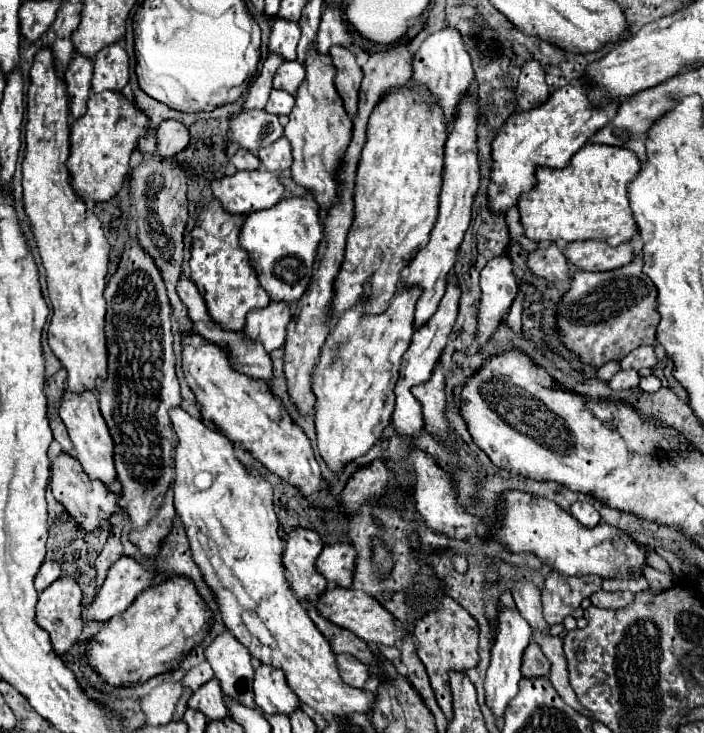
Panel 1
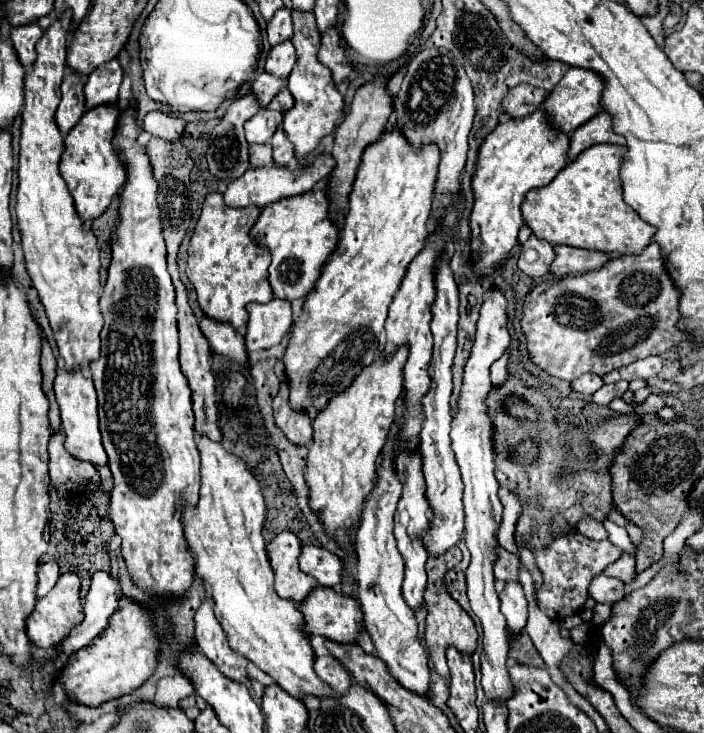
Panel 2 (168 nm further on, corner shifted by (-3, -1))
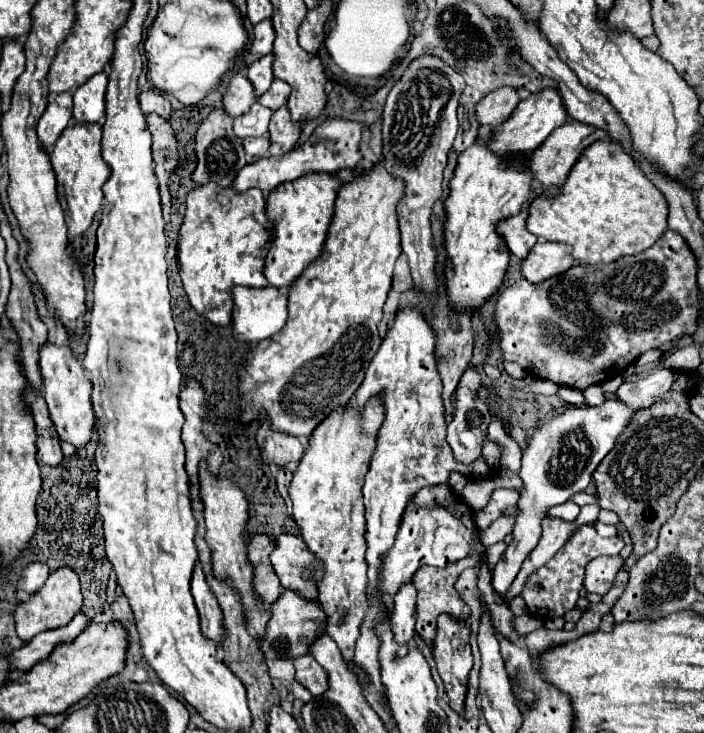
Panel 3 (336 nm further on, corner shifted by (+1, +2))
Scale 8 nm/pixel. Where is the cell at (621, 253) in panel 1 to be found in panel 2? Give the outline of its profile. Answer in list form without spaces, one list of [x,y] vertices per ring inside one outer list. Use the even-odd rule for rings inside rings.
[[[555,245],[553,249],[555,249],[555,261],[551,263],[551,275],[557,279],[565,275],[595,271],[607,261],[607,255],[599,251],[587,251],[569,245]]]

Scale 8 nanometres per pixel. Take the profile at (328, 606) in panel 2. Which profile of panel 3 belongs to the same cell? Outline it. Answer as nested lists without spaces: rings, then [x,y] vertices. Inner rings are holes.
[[[283,590],[279,600],[271,604],[271,620],[267,624],[261,650],[265,658],[297,658],[303,654],[303,646],[311,646],[327,628],[327,614],[317,600],[307,600],[299,592]]]

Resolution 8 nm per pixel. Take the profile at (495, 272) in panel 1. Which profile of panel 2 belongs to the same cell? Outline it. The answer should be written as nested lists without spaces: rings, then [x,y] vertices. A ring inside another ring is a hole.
[[[489,289],[487,299],[481,307],[481,317],[477,323],[477,335],[473,343],[471,357],[465,365],[463,375],[463,387],[457,399],[457,413],[453,415],[453,429],[451,429],[451,443],[455,451],[457,465],[461,467],[461,477],[465,483],[463,491],[463,505],[465,505],[465,543],[471,551],[471,565],[467,567],[467,597],[471,603],[473,613],[481,619],[483,625],[483,653],[481,653],[481,687],[487,695],[487,699],[493,699],[493,703],[505,703],[509,701],[515,691],[509,681],[507,673],[507,659],[509,659],[509,639],[507,639],[507,623],[503,613],[499,611],[499,597],[493,587],[493,559],[495,549],[499,547],[495,539],[495,531],[501,521],[501,501],[497,497],[499,483],[493,475],[493,435],[495,425],[489,417],[489,407],[485,405],[485,397],[489,393],[491,379],[489,379],[489,367],[505,353],[509,347],[509,333],[507,333],[507,301],[501,291]]]

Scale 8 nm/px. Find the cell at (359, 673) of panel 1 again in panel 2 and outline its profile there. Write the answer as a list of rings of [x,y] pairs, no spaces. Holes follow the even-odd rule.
[[[331,655],[325,657],[315,657],[313,667],[317,669],[317,675],[327,683],[335,695],[345,695],[345,691],[351,687],[351,675],[349,671]]]

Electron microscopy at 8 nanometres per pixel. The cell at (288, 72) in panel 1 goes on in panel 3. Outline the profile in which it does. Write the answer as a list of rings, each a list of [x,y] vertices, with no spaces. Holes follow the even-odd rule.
[[[237,72],[231,78],[229,88],[223,96],[223,108],[231,116],[241,116],[241,114],[249,112],[249,108],[255,102],[257,102],[257,96],[255,96],[255,88],[253,88],[251,80],[245,76],[245,72]]]

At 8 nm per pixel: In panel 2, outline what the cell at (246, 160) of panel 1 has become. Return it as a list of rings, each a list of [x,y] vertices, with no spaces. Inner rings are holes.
[[[269,143],[251,145],[249,147],[249,155],[251,155],[251,167],[271,167],[273,165]]]

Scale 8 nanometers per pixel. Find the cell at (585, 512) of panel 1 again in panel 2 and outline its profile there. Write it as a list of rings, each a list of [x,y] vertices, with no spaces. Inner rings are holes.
[[[593,517],[581,519],[579,525],[577,525],[577,531],[583,533],[583,535],[587,535],[587,537],[591,537],[591,539],[607,539],[609,537],[607,531],[605,531],[605,527],[603,527],[603,523],[597,521],[597,519],[593,519]]]

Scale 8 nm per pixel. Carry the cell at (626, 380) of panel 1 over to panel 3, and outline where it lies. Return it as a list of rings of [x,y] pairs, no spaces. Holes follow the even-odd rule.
[[[563,386],[559,390],[559,396],[567,402],[567,404],[573,404],[573,406],[585,406],[585,396],[581,390],[577,388],[569,388],[569,386]]]

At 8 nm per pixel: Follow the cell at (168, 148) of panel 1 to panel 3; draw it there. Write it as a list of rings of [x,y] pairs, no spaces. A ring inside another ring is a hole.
[[[141,92],[139,94],[139,106],[141,106],[143,114],[153,114],[155,112],[163,118],[169,118],[171,112],[173,112],[169,100],[159,92]]]

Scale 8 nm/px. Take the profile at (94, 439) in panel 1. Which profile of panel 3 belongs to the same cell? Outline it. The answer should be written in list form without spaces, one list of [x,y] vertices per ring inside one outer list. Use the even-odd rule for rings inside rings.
[[[45,342],[45,346],[41,348],[39,366],[45,380],[43,398],[47,402],[47,408],[59,438],[63,442],[73,444],[75,448],[85,448],[95,428],[95,412],[91,404],[91,380],[87,378],[83,364],[73,358],[69,346],[57,346],[57,344]]]

